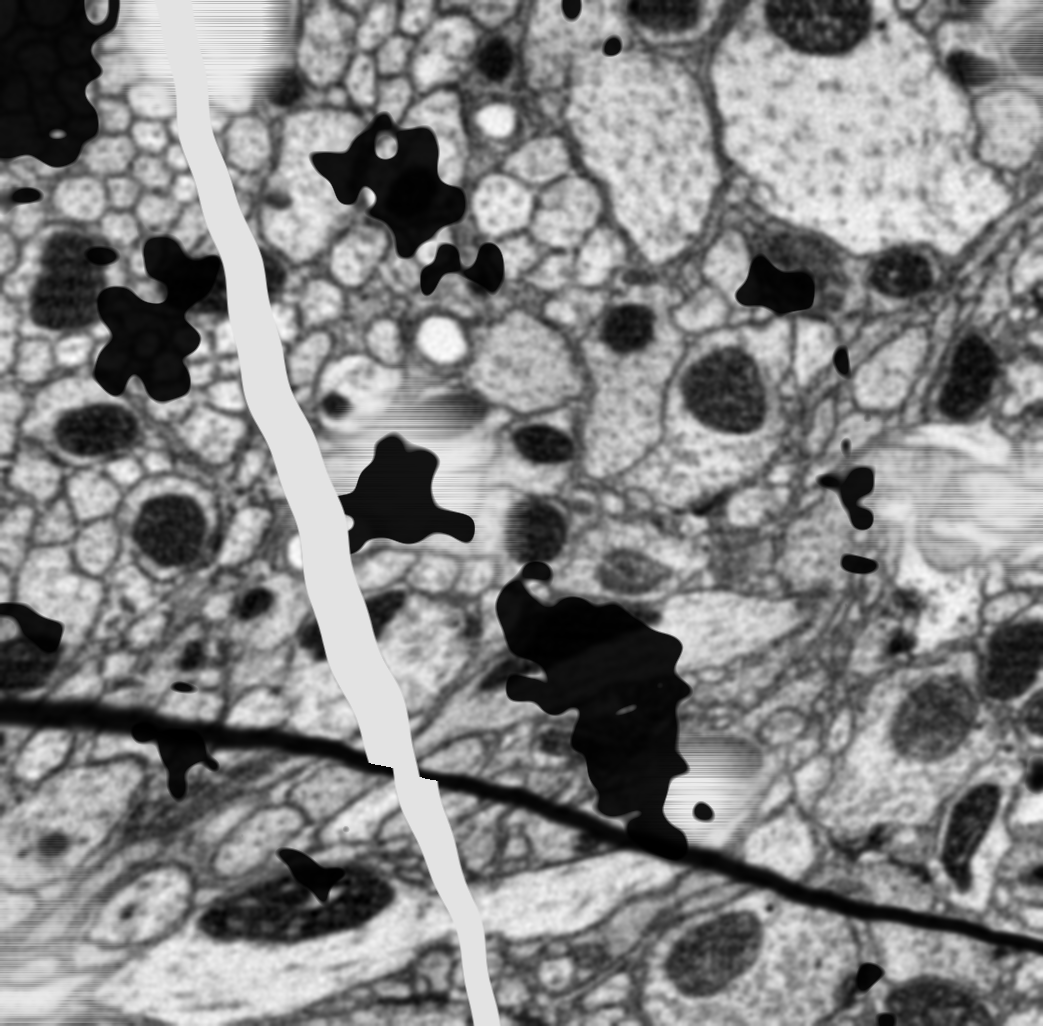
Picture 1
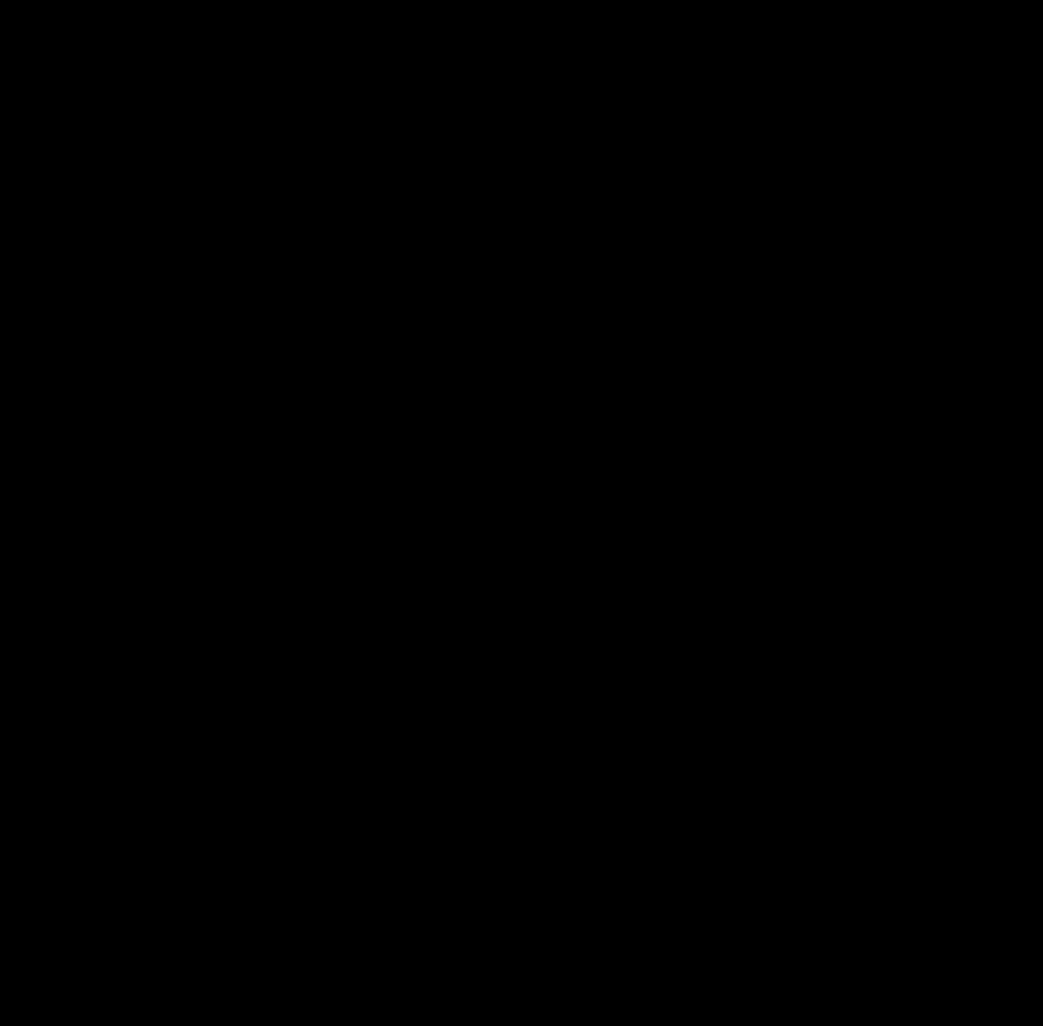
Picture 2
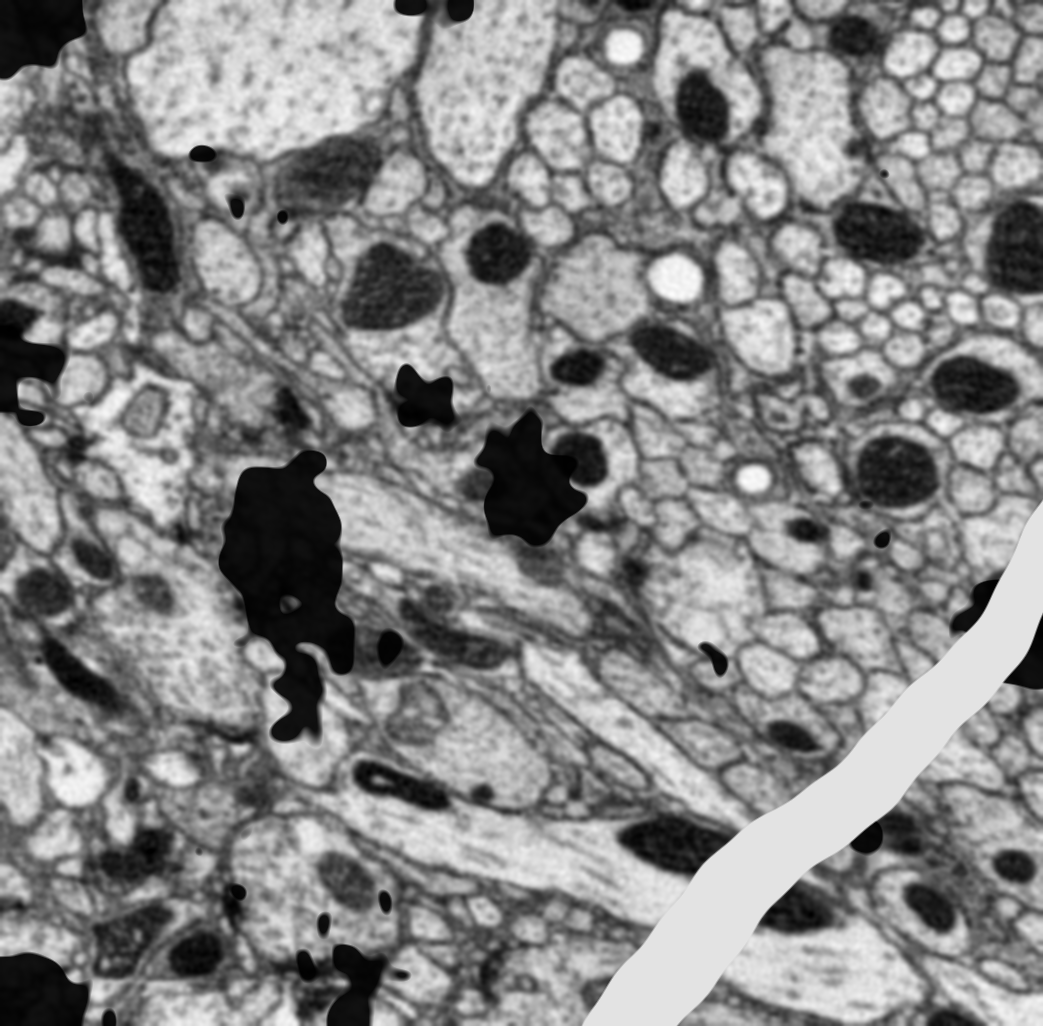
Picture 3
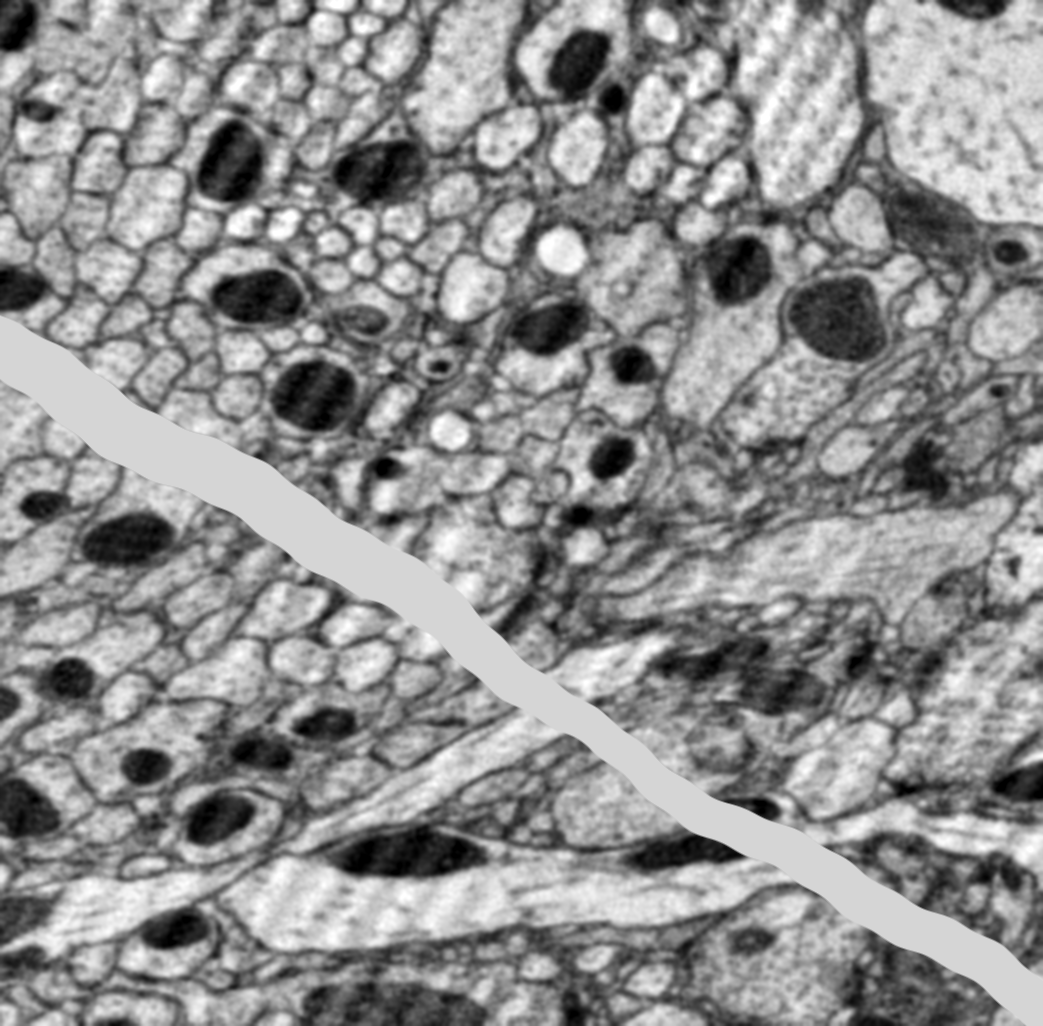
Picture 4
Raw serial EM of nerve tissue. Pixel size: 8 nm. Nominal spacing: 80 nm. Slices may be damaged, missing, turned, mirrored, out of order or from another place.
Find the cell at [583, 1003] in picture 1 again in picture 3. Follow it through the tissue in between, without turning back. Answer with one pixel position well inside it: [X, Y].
[425, 925]

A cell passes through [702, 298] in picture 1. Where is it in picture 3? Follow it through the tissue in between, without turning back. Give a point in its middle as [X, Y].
[424, 225]

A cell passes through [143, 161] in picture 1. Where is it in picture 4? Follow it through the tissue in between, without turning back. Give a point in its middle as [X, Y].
[321, 63]

